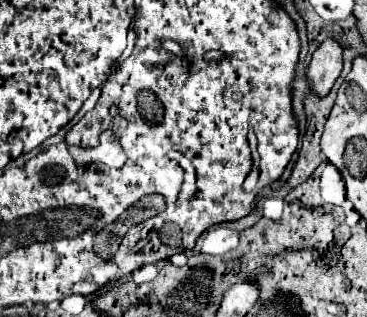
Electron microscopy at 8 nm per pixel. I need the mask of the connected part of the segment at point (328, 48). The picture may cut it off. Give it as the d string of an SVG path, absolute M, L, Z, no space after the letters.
M326 39L314 53L312 61L306 69L306 79L310 83L310 91L316 97L326 97L334 85L334 81L340 77L342 71L342 45Z

